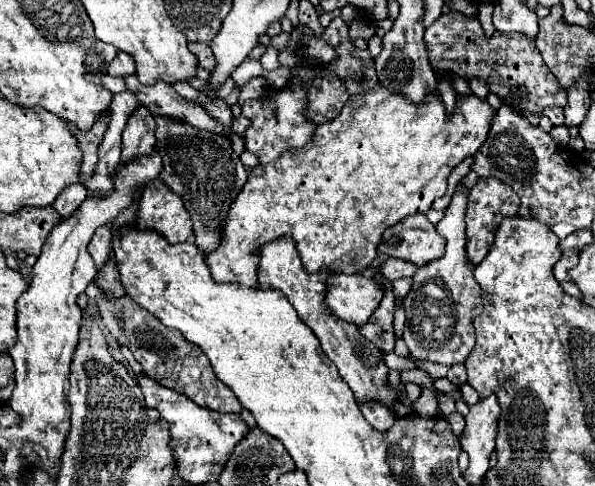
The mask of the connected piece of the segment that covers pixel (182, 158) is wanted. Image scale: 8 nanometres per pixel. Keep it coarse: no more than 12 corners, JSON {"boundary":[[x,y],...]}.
{"boundary":[[155,115],[161,181],[211,253],[245,185],[227,137]]}

